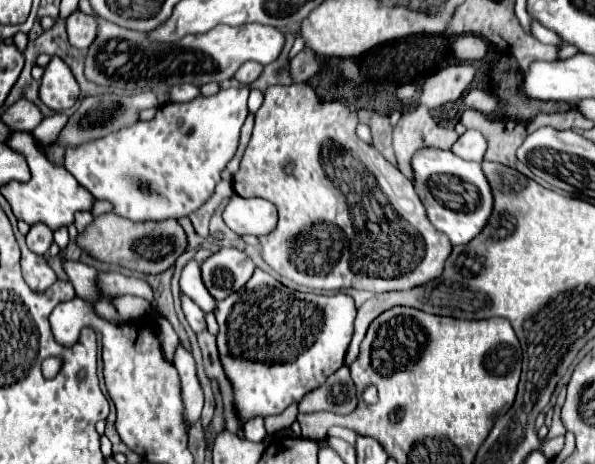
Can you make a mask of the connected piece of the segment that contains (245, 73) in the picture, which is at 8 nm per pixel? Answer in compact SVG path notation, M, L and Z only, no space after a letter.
M249 61L249 63L245 63L245 65L239 69L239 73L235 75L235 79L237 79L239 83L243 83L243 85L253 85L253 83L261 77L261 73L263 73L263 65Z

